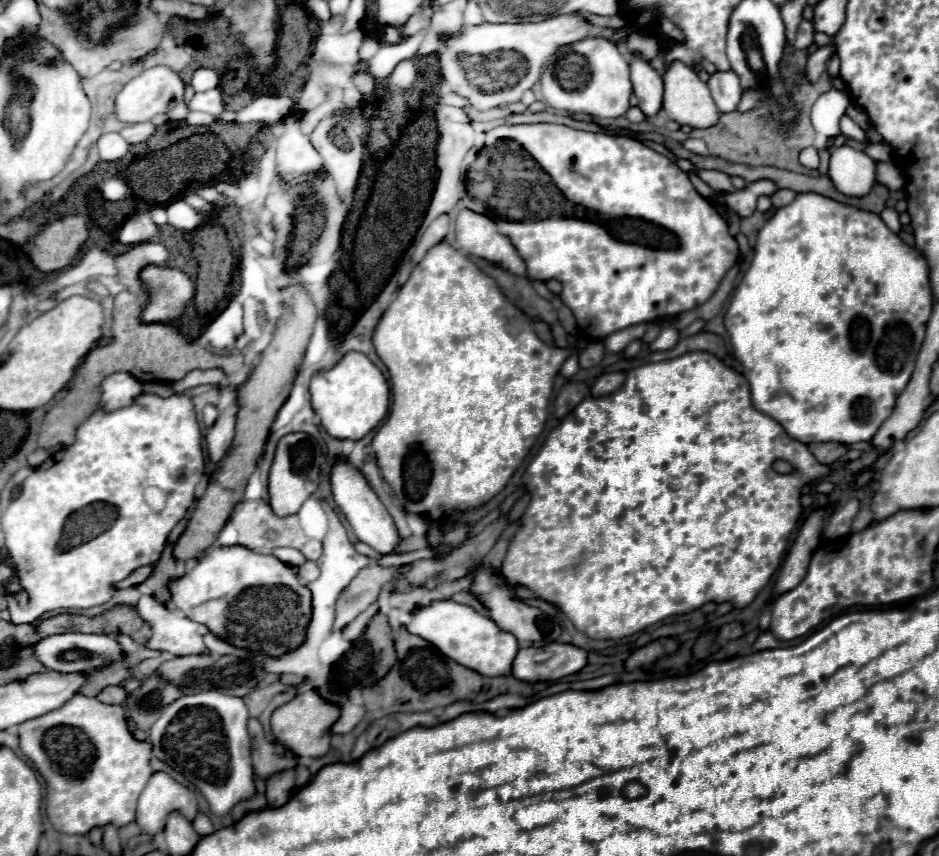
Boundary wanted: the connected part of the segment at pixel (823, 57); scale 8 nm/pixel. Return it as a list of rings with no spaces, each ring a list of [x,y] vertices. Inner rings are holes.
[[[830,42],[830,44],[818,48],[818,50],[808,58],[808,64],[806,64],[806,76],[808,76],[810,82],[816,82],[816,80],[818,80],[818,76],[826,70],[828,58],[830,58],[834,52],[836,52],[836,46],[834,46],[834,42]]]

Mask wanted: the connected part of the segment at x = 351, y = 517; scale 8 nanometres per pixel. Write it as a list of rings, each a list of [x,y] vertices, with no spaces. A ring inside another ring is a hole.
[[[342,460],[342,462],[334,464],[334,468],[332,468],[332,492],[334,492],[336,504],[344,512],[344,516],[350,522],[354,534],[364,544],[372,546],[380,554],[392,554],[400,546],[400,534],[394,526],[392,516],[388,514],[384,504],[378,500],[376,492],[370,488],[366,478],[348,460]]]

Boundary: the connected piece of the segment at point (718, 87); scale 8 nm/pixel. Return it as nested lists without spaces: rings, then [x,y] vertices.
[[[732,70],[712,74],[708,88],[710,88],[712,98],[714,98],[720,112],[734,112],[736,110],[736,106],[742,98],[742,86],[740,86],[738,76]]]

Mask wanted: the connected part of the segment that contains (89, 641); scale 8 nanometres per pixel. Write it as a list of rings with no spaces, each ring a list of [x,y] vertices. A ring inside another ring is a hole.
[[[56,634],[46,636],[34,646],[36,656],[42,660],[42,664],[48,670],[56,672],[98,672],[108,668],[114,662],[122,662],[126,656],[126,650],[118,640],[106,634]]]

